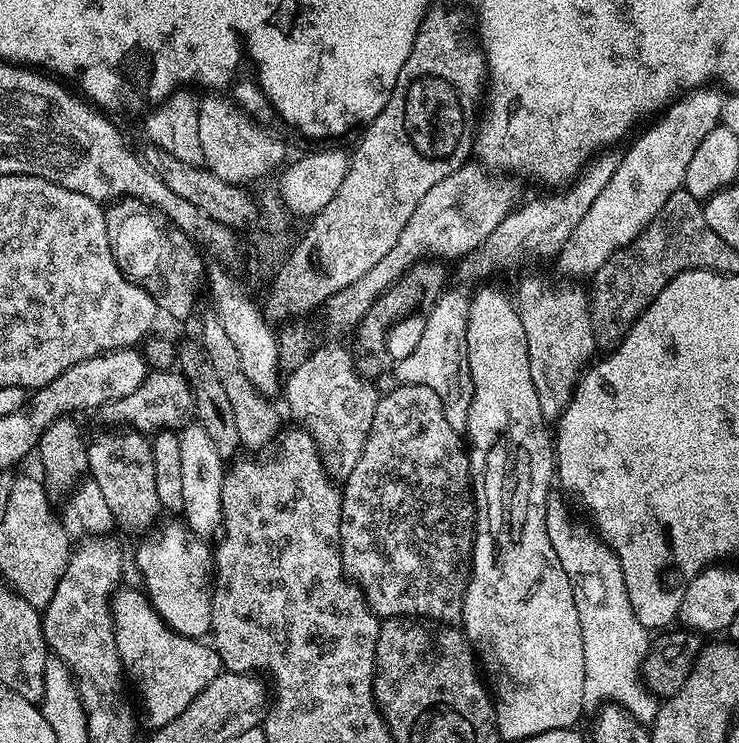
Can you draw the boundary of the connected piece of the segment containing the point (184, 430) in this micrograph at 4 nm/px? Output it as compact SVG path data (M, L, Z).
M189 422L179 429L182 442L182 520L201 538L211 538L224 523L222 496L226 460L218 454L214 438L199 422Z

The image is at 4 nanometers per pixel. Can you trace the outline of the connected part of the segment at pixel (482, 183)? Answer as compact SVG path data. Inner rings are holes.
M469 162L430 186L414 214L410 214L410 222L406 222L406 230L398 236L394 250L385 254L382 262L377 262L365 276L329 298L326 305L329 322L336 328L355 329L376 299L421 260L439 258L444 262L456 262L486 242L490 230L494 230L494 226L498 226L498 222L521 203L519 182L508 174L486 174L483 164Z

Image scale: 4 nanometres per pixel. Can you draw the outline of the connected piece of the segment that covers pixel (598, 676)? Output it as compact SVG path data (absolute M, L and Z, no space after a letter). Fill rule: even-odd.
M556 502L548 505L550 542L562 562L562 570L572 583L578 622L582 622L582 650L585 651L584 707L596 710L605 702L625 708L639 724L651 726L656 717L657 697L648 691L642 679L644 655L650 647L650 632L638 622L626 590L620 559L591 531L579 532L568 512Z

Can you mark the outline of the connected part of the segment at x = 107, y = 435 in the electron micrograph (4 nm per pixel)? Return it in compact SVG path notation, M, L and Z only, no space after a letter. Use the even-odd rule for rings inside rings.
M110 428L88 443L88 472L96 480L115 521L136 530L151 529L163 508L158 498L151 441L141 432L129 428Z

